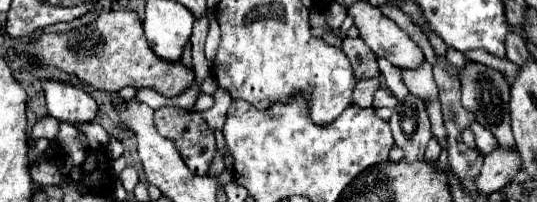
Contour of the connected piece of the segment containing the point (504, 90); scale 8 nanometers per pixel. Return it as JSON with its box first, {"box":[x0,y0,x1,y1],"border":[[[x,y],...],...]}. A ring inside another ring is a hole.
{"box":[462,63,516,149],"border":[[[470,63],[468,67],[462,69],[462,103],[464,107],[468,107],[474,115],[476,121],[486,125],[496,139],[500,141],[500,145],[504,149],[514,149],[516,141],[510,129],[510,85],[504,79],[502,73],[498,73],[496,69],[484,67],[480,63]]]}

